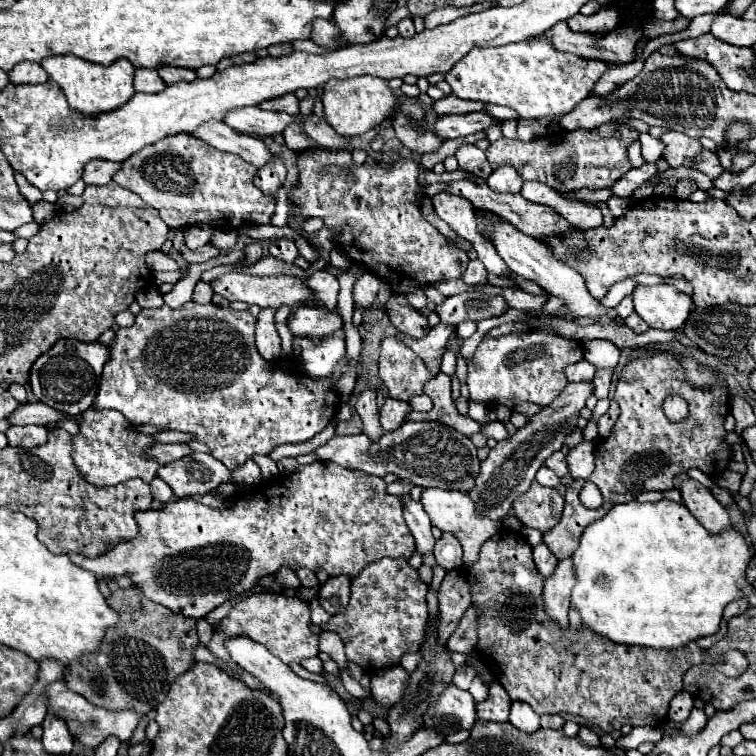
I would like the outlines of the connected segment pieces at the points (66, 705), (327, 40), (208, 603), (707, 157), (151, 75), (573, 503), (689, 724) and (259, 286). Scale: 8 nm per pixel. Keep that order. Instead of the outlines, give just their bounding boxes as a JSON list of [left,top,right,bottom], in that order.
[[47,680,141,748],[311,18,343,50],[69,462,415,618],[683,150,723,178],[135,68,165,94],[543,354,731,560],[665,708,707,734],[209,272,311,308]]

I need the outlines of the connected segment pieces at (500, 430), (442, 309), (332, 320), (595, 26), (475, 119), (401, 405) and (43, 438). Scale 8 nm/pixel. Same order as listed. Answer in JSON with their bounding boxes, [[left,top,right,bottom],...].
[[481,422,507,440],[435,292,507,326],[289,306,343,336],[567,6,619,33],[435,112,501,138],[381,398,413,432],[5,426,47,448]]

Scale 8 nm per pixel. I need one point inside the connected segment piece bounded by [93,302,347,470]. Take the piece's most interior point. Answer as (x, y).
(196, 369)

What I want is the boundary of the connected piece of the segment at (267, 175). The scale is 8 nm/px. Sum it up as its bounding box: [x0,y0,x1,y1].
[253,154,287,194]

